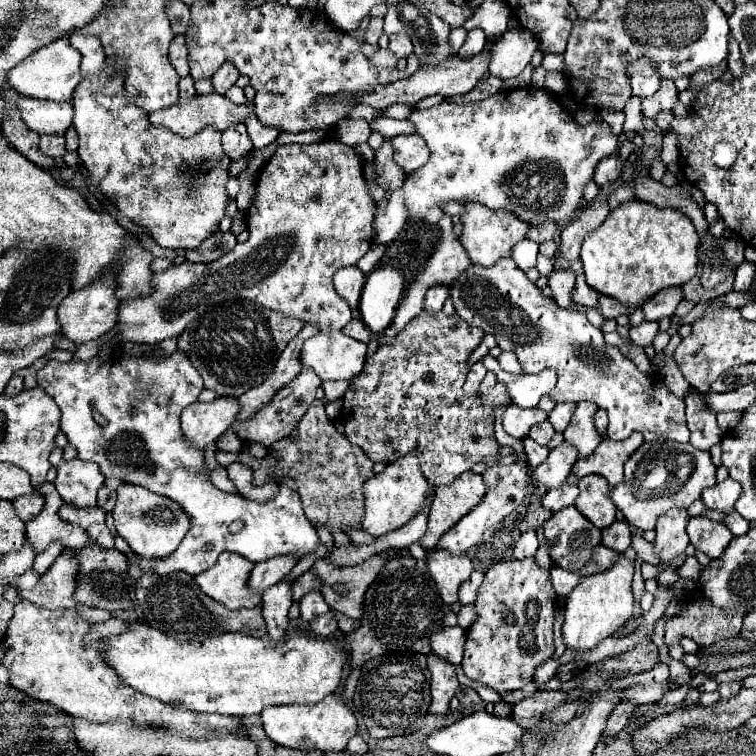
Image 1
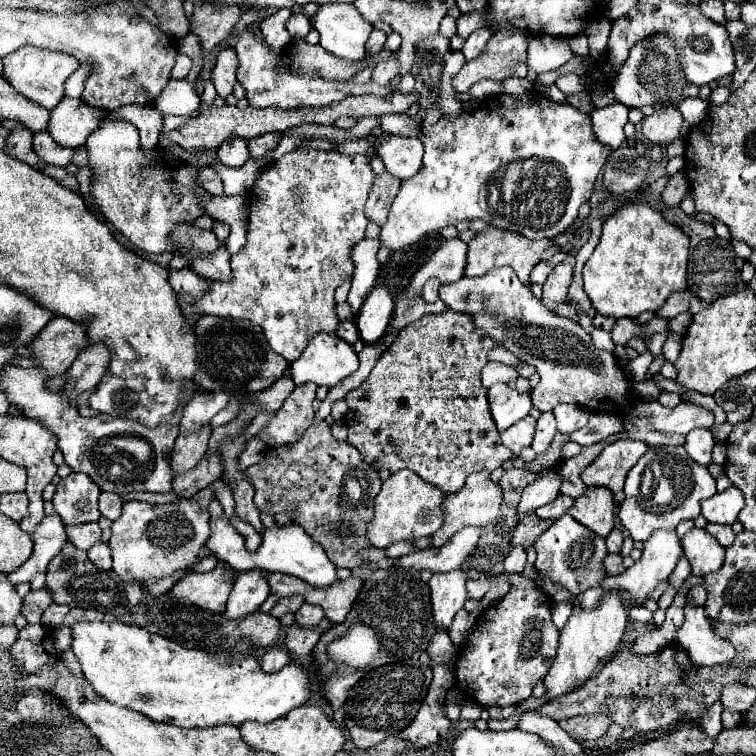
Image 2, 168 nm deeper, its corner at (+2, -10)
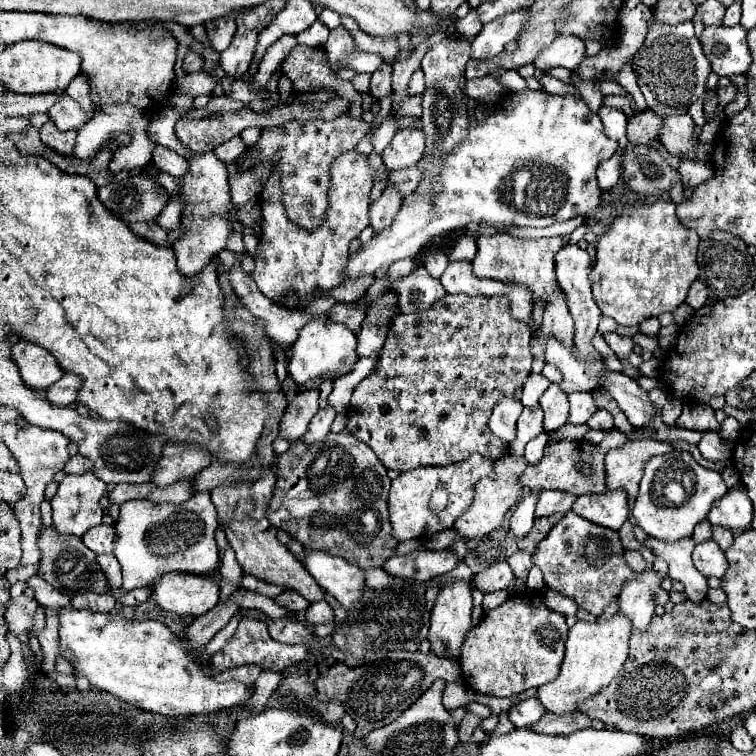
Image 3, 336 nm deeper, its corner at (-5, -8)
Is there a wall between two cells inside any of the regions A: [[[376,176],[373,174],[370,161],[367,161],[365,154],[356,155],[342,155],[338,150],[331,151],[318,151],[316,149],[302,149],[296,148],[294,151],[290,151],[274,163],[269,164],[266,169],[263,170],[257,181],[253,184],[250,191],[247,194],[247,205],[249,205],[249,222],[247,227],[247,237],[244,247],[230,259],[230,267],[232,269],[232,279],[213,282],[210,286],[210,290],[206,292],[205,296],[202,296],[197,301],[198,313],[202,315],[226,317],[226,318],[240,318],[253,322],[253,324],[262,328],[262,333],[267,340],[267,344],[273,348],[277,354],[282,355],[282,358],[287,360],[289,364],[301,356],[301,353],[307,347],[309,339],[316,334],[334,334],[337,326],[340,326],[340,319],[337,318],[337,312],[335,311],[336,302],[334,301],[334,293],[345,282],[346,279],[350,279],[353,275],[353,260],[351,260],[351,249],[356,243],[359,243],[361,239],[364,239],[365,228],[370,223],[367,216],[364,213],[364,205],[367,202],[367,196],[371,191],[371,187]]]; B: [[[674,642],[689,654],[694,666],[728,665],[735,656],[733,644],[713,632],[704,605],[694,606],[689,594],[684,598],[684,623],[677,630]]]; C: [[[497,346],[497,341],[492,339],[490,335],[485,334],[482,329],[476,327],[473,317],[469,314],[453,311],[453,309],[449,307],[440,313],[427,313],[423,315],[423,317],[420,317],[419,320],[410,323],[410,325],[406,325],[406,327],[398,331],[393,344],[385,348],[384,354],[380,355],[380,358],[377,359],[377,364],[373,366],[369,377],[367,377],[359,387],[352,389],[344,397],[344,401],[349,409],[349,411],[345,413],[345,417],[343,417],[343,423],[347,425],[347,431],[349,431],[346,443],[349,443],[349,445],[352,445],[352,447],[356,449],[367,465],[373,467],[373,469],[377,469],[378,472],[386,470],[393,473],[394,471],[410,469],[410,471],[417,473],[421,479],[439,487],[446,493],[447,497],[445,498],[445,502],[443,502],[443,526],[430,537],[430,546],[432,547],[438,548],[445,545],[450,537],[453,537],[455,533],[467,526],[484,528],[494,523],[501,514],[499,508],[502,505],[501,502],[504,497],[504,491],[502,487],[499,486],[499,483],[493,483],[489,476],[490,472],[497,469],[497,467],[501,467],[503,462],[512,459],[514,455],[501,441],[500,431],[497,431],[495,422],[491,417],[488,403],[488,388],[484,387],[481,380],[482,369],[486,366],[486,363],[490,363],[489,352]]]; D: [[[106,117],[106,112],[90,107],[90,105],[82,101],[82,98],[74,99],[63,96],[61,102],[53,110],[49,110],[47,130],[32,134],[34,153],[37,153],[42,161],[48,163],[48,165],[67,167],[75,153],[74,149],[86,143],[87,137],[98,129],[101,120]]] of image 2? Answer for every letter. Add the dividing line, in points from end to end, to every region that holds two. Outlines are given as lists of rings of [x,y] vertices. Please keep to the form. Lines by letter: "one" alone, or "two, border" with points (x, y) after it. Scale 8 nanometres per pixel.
A: one
B: one
C: two, border (489, 472), (486, 469), (474, 471), (464, 480), (461, 488), (447, 496)
D: two, border (48, 130), (50, 136), (58, 144), (68, 146), (73, 150)

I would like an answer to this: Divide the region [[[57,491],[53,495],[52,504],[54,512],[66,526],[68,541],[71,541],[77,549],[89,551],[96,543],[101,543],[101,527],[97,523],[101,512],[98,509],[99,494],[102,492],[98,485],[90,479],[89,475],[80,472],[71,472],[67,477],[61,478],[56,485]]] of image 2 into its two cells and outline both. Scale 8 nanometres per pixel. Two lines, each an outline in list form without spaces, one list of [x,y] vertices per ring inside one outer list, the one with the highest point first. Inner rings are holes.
[[[71,472],[61,478],[56,486],[52,504],[64,526],[99,521],[102,515],[98,509],[98,499],[102,491],[89,475]]]
[[[97,522],[66,527],[68,541],[71,541],[81,551],[89,551],[93,545],[101,543],[101,531]]]

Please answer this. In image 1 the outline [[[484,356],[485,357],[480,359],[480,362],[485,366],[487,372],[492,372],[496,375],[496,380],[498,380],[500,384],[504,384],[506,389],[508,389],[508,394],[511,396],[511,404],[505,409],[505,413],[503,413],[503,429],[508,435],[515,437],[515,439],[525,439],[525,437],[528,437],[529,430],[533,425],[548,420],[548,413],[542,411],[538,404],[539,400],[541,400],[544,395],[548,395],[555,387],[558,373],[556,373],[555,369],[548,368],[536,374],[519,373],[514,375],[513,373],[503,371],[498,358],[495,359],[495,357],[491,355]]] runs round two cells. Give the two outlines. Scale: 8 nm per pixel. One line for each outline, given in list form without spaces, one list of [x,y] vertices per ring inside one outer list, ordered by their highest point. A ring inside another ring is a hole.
[[[484,355],[482,362],[487,372],[496,375],[496,380],[504,384],[511,396],[511,403],[519,405],[520,408],[527,409],[536,407],[539,400],[548,395],[556,385],[558,373],[553,368],[545,369],[536,374],[519,373],[514,375],[503,371],[498,358],[491,355]]]
[[[511,403],[503,413],[502,426],[508,435],[522,440],[528,437],[533,425],[545,420],[548,420],[548,413],[542,411],[539,406],[523,409],[519,405]]]

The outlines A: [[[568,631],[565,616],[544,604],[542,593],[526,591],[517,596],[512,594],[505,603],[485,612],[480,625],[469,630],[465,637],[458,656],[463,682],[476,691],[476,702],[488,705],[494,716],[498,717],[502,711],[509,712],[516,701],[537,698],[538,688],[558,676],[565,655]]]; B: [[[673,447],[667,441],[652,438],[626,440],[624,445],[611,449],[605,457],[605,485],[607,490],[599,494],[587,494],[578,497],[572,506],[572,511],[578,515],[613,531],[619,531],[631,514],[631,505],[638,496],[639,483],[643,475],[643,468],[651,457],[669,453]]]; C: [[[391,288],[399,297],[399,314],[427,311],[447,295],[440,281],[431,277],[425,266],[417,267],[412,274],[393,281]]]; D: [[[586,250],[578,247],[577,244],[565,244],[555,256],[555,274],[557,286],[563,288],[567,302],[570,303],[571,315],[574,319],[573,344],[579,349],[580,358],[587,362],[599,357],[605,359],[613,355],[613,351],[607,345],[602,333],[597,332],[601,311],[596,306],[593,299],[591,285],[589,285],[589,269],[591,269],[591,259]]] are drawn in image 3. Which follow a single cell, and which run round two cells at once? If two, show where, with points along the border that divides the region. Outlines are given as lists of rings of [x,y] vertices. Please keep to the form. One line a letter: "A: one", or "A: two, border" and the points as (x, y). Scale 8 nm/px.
A: two, border (537, 688), (533, 686), (510, 697), (476, 692)
B: two, border (607, 490), (620, 488), (626, 494), (630, 505)
C: one
D: two, border (596, 331), (591, 338), (591, 344), (600, 356)

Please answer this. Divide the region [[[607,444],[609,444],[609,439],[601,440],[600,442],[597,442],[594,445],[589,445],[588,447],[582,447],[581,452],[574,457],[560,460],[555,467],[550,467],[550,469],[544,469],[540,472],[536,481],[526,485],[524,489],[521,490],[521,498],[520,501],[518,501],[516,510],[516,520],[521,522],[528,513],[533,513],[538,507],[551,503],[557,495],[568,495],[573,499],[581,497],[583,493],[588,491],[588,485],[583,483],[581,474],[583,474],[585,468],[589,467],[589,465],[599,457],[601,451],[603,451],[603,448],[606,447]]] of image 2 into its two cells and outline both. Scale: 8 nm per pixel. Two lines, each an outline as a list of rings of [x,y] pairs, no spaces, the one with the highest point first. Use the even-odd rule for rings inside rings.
[[[609,439],[601,440],[594,445],[582,447],[581,452],[574,457],[558,462],[555,469],[558,471],[558,475],[561,476],[560,494],[578,499],[588,491],[588,485],[583,483],[581,474],[599,457],[607,444],[609,444]]]
[[[555,467],[544,469],[538,475],[538,479],[526,485],[521,490],[521,498],[518,501],[516,520],[521,522],[528,513],[533,513],[538,507],[551,503],[560,495],[561,476]]]

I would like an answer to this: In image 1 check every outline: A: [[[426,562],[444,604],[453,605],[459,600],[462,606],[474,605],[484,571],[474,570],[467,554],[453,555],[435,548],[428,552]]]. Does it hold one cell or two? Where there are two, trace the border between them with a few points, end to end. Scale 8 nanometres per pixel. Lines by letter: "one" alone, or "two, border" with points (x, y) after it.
A: two, border (473, 569), (458, 587), (458, 599)

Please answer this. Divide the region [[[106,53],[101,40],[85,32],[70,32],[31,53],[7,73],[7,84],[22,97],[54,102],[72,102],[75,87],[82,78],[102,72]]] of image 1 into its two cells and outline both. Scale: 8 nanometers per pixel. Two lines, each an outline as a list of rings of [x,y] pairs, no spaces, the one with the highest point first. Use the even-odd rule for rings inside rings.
[[[77,30],[77,32],[70,32],[67,40],[74,49],[81,53],[82,78],[96,76],[102,72],[106,53],[98,37]]]
[[[67,36],[56,39],[31,53],[7,73],[7,84],[22,97],[54,102],[72,102],[75,87],[82,80],[82,56],[70,45]]]

